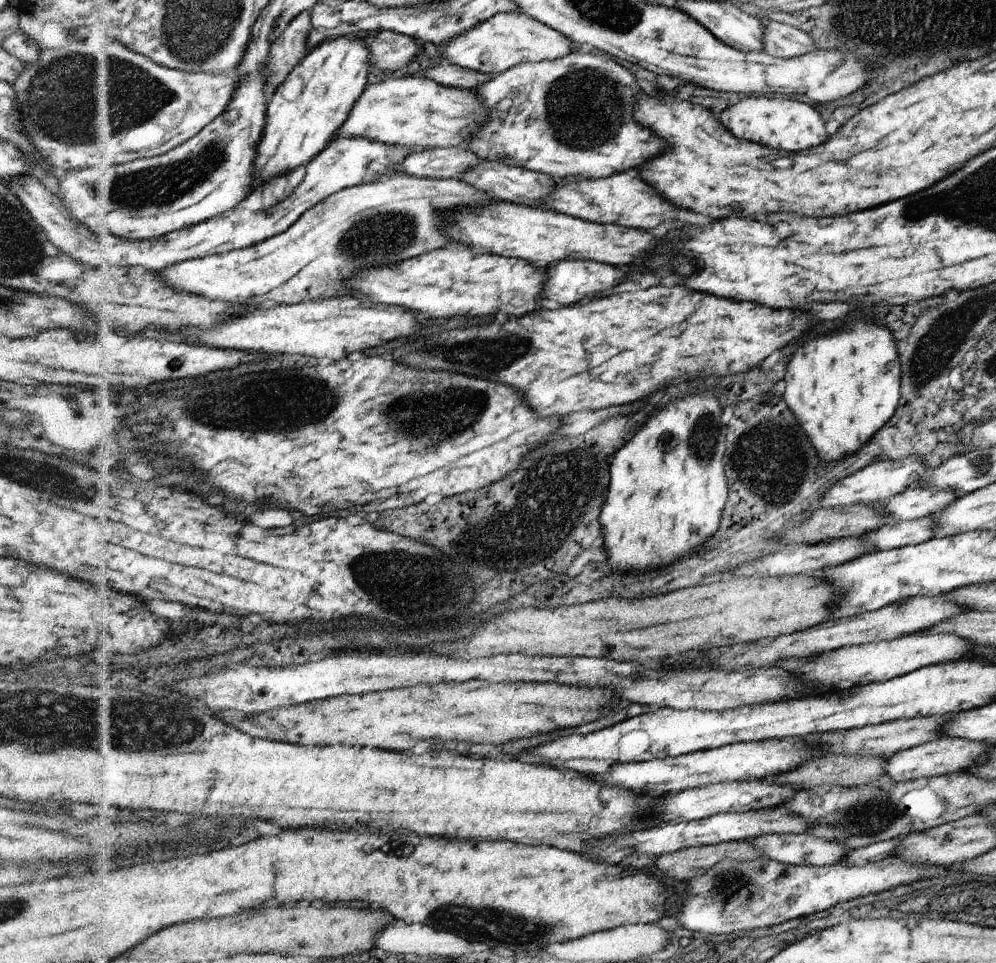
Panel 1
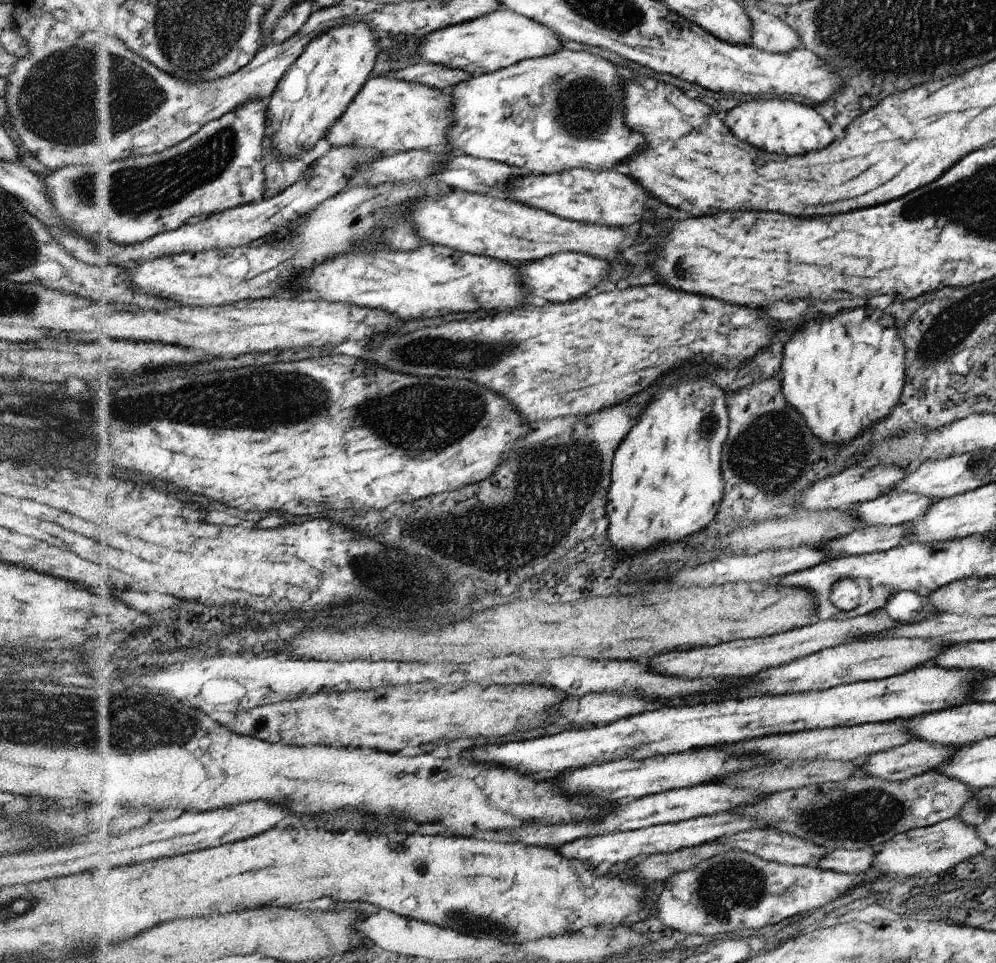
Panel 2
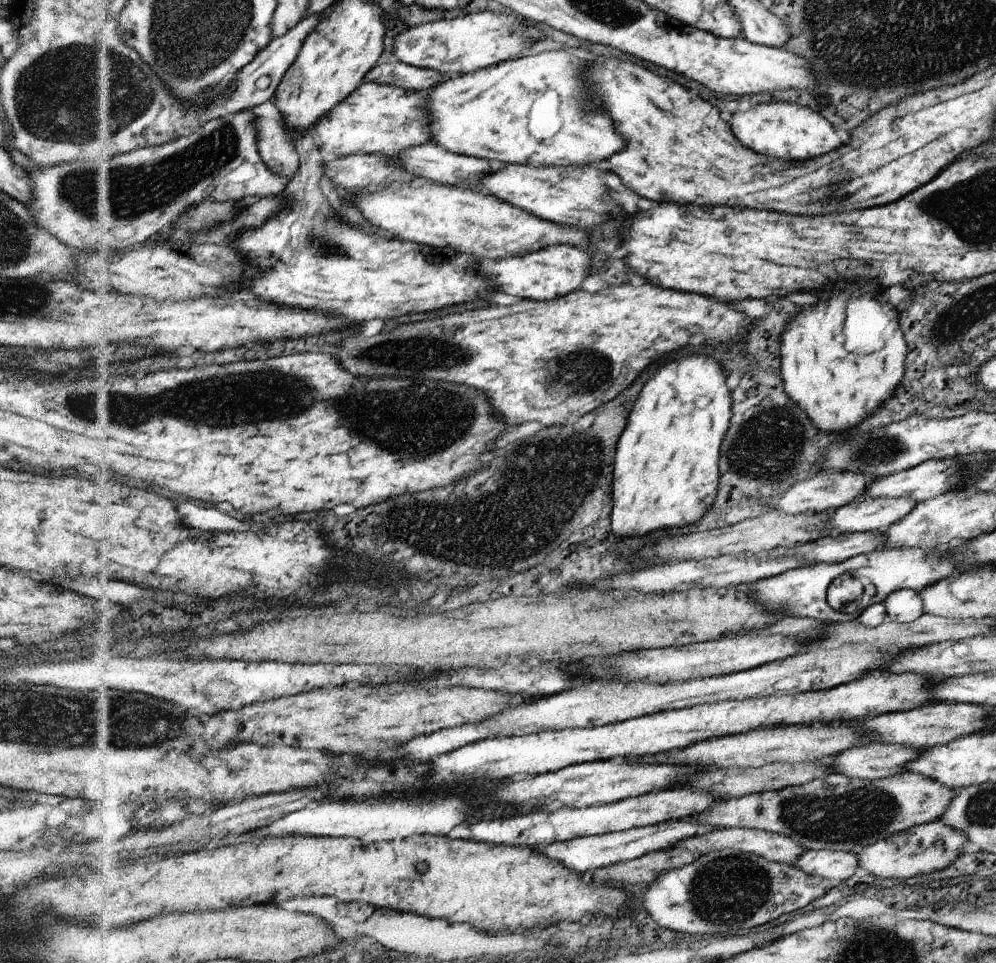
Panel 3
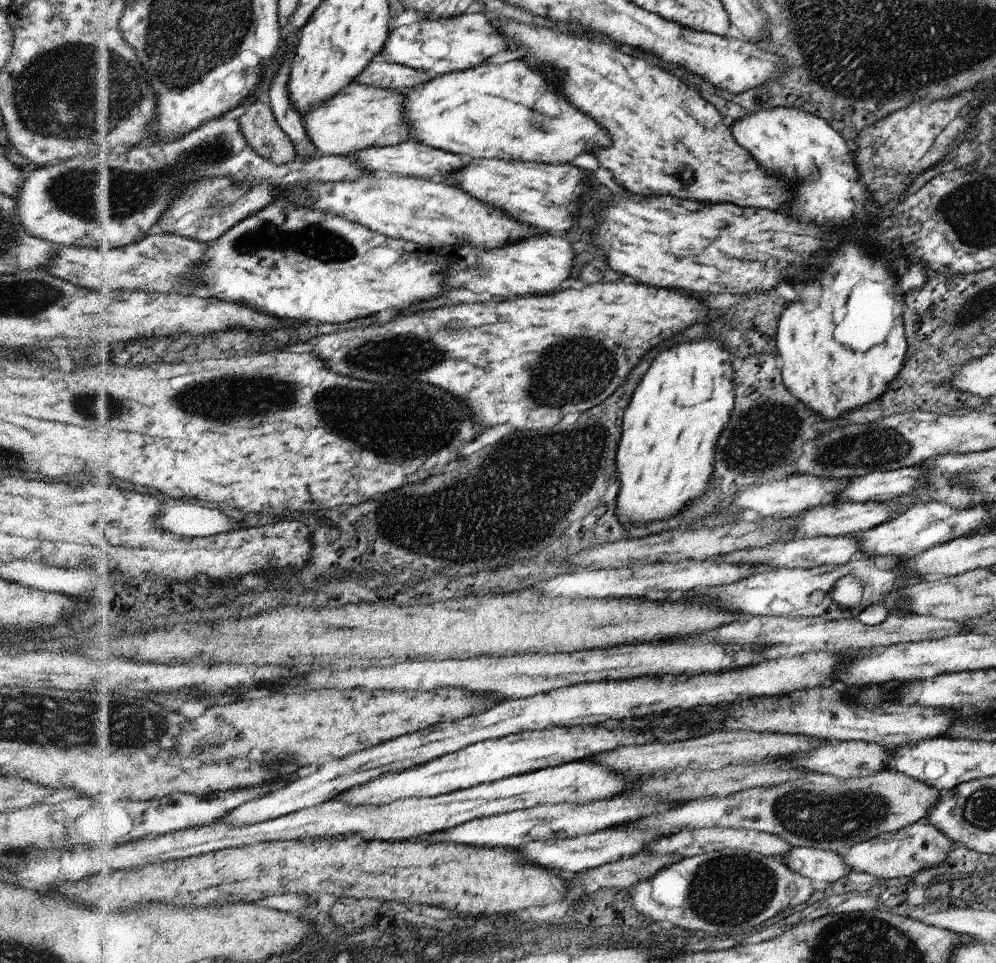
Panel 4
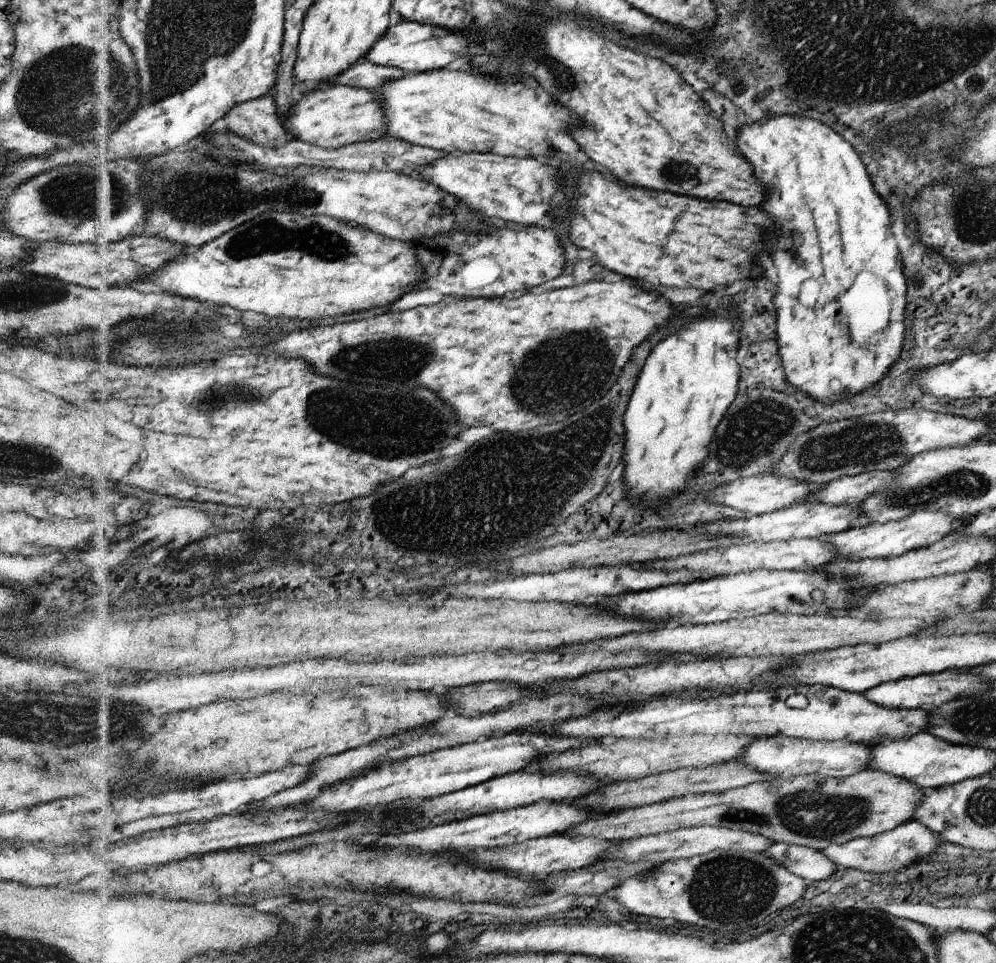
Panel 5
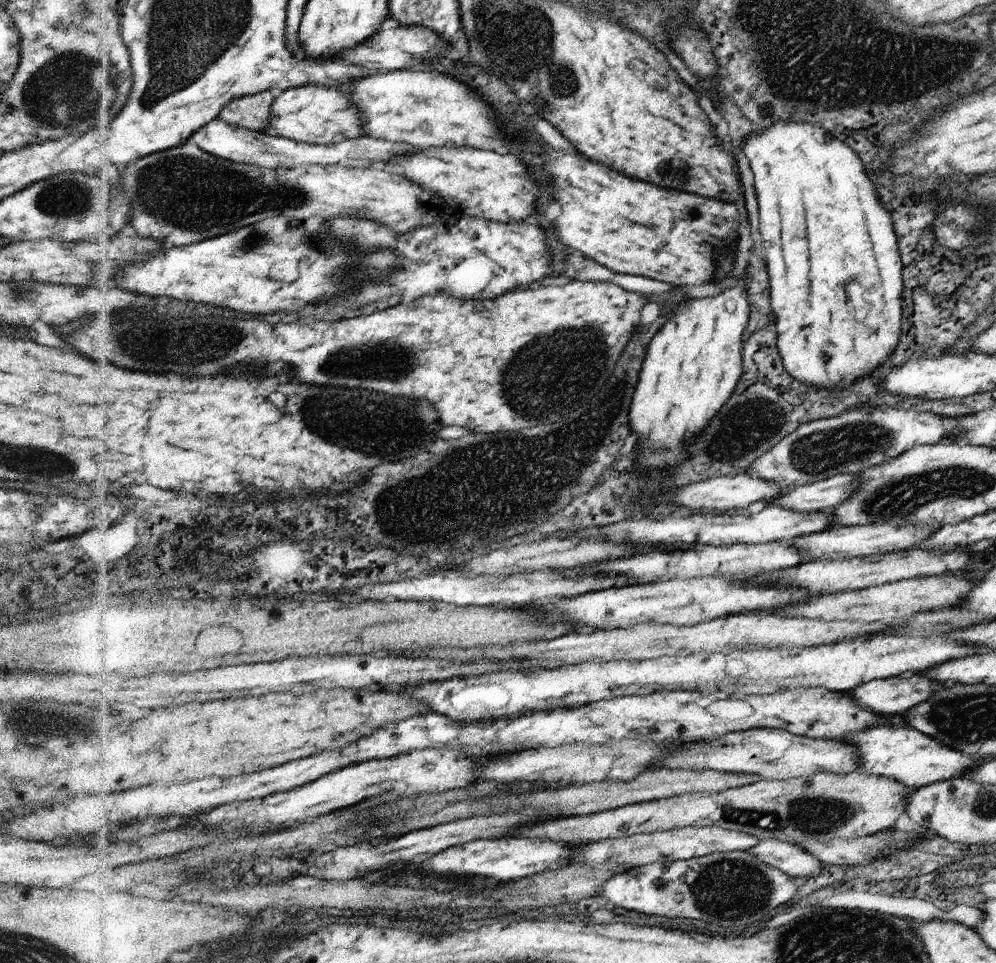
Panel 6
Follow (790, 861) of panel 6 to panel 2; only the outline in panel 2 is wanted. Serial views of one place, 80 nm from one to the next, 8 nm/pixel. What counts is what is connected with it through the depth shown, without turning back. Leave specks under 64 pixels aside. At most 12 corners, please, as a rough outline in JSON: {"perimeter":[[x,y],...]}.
{"perimeter":[[837,848],[817,866],[836,873],[863,873],[877,848]]}

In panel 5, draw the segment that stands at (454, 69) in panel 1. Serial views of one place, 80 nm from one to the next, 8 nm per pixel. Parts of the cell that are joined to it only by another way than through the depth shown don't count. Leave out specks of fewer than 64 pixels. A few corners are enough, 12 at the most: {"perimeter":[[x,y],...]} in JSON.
{"perimeter":[[362,61],[332,79],[332,85],[377,91],[405,76],[403,70]]}

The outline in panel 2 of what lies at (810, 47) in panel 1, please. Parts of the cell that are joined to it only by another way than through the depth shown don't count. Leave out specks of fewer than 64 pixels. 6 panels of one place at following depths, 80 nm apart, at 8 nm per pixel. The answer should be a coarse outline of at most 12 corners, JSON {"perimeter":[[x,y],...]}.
{"perimeter":[[742,5],[752,24],[751,45],[765,52],[802,48],[788,24]]}

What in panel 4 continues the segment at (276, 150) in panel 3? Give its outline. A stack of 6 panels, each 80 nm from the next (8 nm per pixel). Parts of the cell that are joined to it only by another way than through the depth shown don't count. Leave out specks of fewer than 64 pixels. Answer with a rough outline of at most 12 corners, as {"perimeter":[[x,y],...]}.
{"perimeter":[[268,99],[237,115],[245,140],[279,165],[295,161],[295,144]]}

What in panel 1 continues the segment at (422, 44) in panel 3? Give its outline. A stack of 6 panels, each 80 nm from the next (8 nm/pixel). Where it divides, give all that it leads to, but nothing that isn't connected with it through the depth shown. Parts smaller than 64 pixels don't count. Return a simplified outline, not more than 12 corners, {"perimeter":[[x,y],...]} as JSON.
{"perimeter":[[515,11],[441,44],[441,62],[491,76],[574,47]]}

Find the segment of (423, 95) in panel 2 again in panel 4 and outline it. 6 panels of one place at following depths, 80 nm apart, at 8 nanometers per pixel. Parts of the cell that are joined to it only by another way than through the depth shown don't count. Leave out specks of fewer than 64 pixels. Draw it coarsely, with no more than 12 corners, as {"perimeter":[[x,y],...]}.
{"perimeter":[[350,83],[303,114],[322,155],[409,139],[398,90]]}

